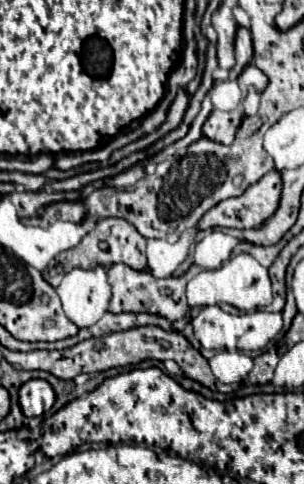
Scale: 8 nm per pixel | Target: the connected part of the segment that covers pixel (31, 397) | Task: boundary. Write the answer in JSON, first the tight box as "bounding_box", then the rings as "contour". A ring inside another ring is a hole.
{"bounding_box":[19,379,55,417],"contour":[[[31,379],[19,389],[19,405],[27,417],[39,417],[55,403],[51,385],[43,379]]]}

